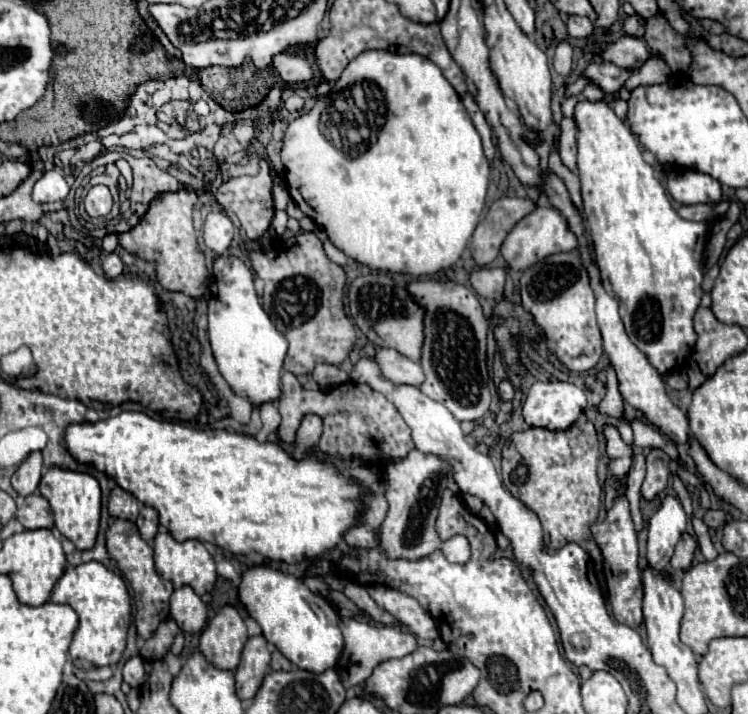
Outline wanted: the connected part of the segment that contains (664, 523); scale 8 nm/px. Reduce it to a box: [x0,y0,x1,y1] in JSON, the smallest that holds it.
[648,495,688,571]

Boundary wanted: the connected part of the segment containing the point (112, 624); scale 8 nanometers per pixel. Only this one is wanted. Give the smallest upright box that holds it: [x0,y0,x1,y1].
[52,561,130,669]

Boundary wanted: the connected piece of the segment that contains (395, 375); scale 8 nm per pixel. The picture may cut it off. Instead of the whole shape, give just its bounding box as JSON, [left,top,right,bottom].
[376,349,426,387]

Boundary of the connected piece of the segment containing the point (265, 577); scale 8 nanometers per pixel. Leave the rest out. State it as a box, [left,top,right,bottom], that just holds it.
[240,567,344,673]

